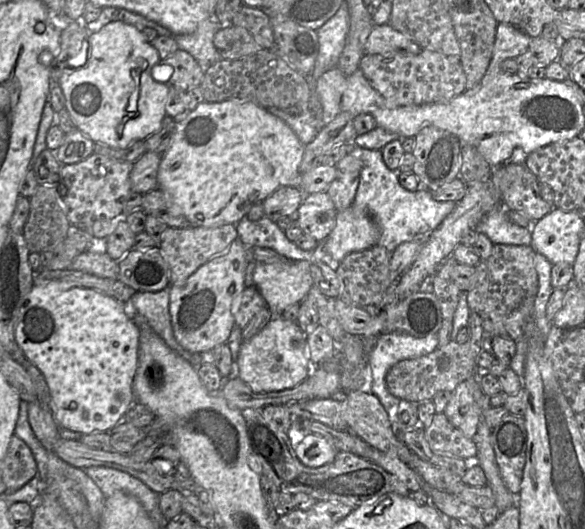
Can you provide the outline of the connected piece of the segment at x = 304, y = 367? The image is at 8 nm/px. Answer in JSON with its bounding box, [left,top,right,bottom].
[232,317,311,393]

